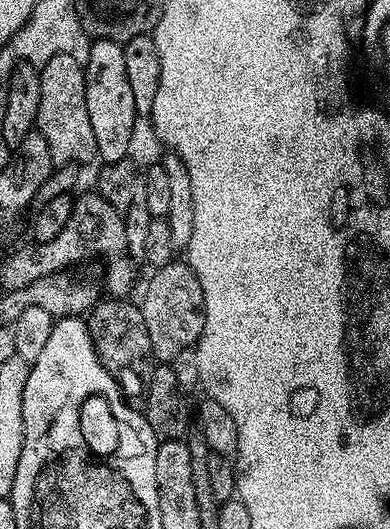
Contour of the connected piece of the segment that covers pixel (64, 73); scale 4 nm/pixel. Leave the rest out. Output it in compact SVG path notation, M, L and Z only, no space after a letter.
M54 55L54 59L40 69L40 98L34 129L46 139L53 166L74 164L84 167L87 161L97 160L94 131L90 128L90 114L86 112L84 65L79 56Z

